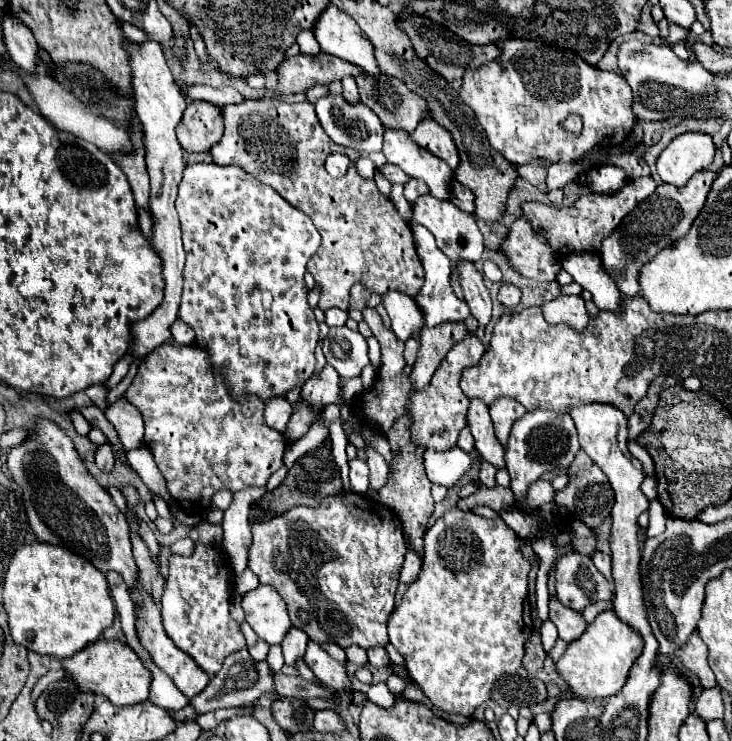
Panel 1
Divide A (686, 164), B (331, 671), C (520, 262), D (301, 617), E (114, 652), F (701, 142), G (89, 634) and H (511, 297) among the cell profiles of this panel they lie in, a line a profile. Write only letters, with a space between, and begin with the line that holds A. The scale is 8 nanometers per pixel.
A F
B
C
D
E
G
H

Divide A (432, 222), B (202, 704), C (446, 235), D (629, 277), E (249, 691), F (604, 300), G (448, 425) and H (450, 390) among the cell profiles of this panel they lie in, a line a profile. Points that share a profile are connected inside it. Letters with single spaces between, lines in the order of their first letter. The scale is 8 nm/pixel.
A C
B E
D
F
G H

